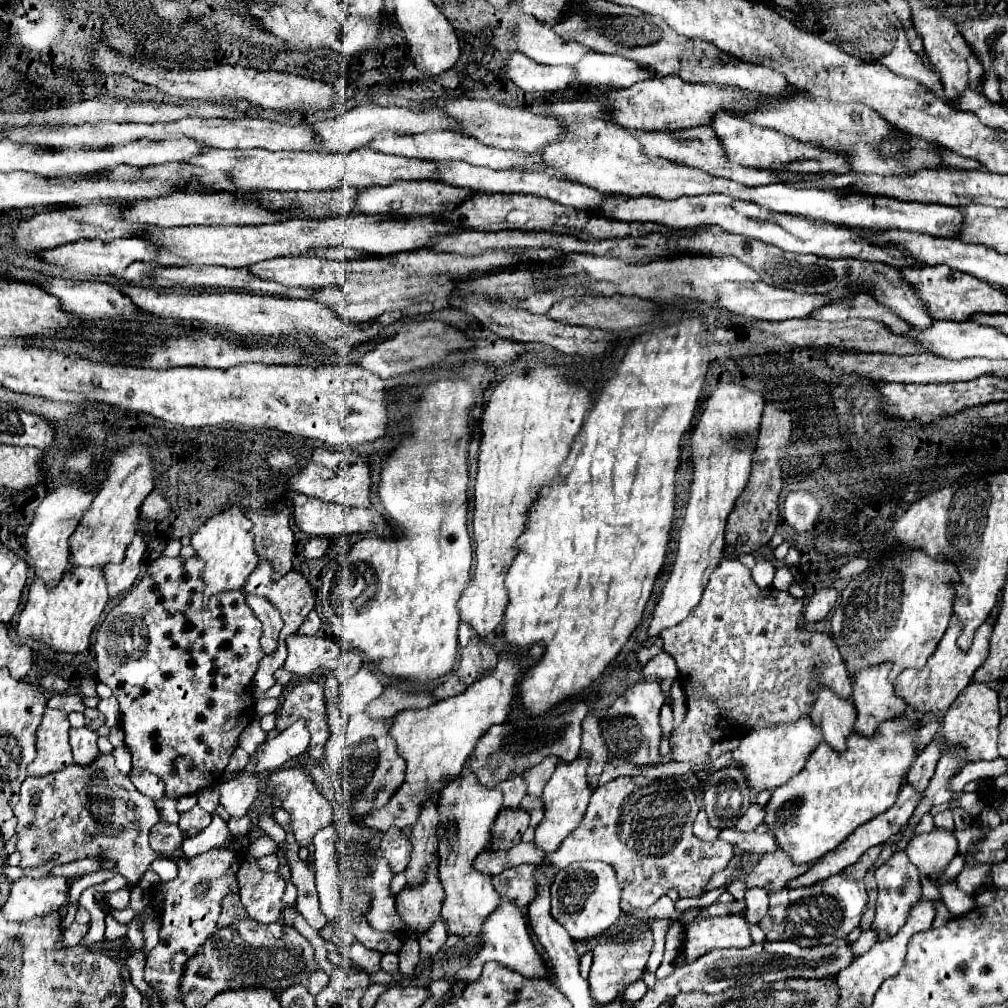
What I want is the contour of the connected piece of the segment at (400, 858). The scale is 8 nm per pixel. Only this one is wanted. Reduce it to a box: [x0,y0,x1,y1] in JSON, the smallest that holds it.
[378,828,412,874]

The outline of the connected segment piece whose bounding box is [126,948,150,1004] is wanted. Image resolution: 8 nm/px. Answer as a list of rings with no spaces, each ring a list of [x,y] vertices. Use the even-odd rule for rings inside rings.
[[[130,948],[132,950],[132,956],[126,958],[126,970],[130,972],[130,978],[132,978],[132,984],[146,994],[146,1002],[150,1004],[150,984],[144,980],[144,956]]]

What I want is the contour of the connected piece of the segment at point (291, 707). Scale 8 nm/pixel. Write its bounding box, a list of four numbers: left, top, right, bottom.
[276,682,328,760]

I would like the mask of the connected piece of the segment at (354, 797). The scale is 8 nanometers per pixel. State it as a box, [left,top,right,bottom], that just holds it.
[340,714,406,824]

